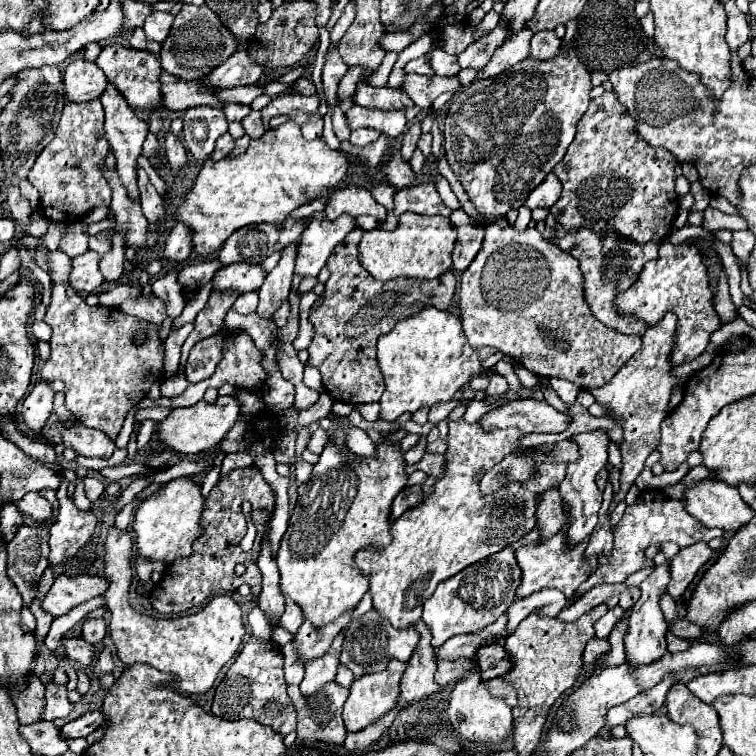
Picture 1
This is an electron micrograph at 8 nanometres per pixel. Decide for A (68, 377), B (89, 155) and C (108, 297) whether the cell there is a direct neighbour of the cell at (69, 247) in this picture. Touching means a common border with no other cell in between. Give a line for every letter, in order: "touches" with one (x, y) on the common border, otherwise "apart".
A: touches (64, 253)
B: touches (75, 221)
C: apart

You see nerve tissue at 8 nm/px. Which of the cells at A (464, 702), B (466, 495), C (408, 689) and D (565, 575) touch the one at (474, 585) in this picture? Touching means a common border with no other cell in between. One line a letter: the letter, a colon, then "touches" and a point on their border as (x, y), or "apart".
A: apart
B: touches (456, 574)
C: touches (430, 632)
D: touches (521, 573)

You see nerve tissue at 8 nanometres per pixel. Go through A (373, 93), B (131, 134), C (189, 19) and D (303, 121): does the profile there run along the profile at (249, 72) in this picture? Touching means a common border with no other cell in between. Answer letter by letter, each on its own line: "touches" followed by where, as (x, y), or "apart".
A: apart
B: apart
C: touches (220, 64)
D: apart

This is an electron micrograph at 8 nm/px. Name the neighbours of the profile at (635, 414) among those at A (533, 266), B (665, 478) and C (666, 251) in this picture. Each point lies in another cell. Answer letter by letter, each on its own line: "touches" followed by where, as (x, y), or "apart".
A: touches (620, 367)
B: touches (639, 474)
C: touches (675, 332)

